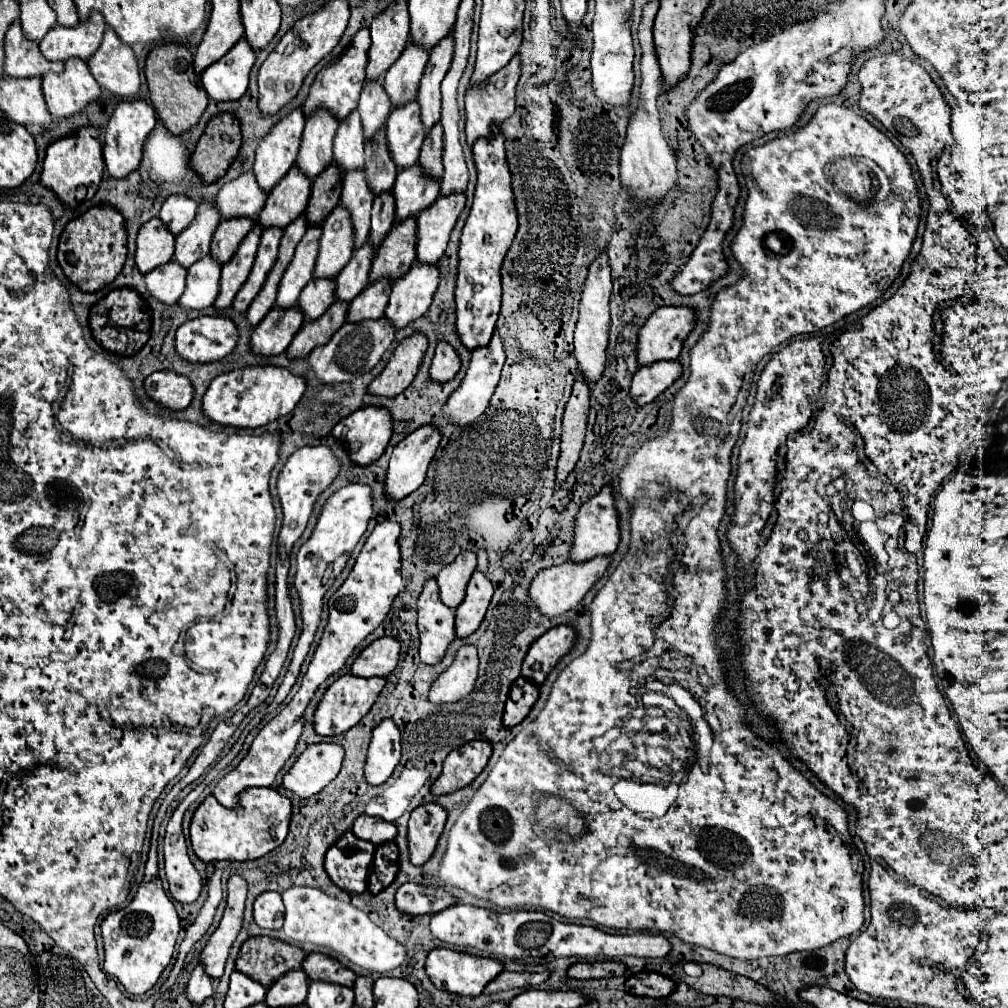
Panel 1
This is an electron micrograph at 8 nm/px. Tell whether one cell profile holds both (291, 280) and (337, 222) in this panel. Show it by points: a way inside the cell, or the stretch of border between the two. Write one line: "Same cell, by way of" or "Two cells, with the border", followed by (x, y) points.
Two cells, with the border (313, 278), (314, 267), (316, 264), (316, 259), (318, 258), (320, 237), (322, 236), (321, 225)

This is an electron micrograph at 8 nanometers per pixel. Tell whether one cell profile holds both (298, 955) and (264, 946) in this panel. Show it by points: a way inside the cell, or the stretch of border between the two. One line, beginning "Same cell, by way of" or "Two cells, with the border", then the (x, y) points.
Same cell, by way of (281, 949)

